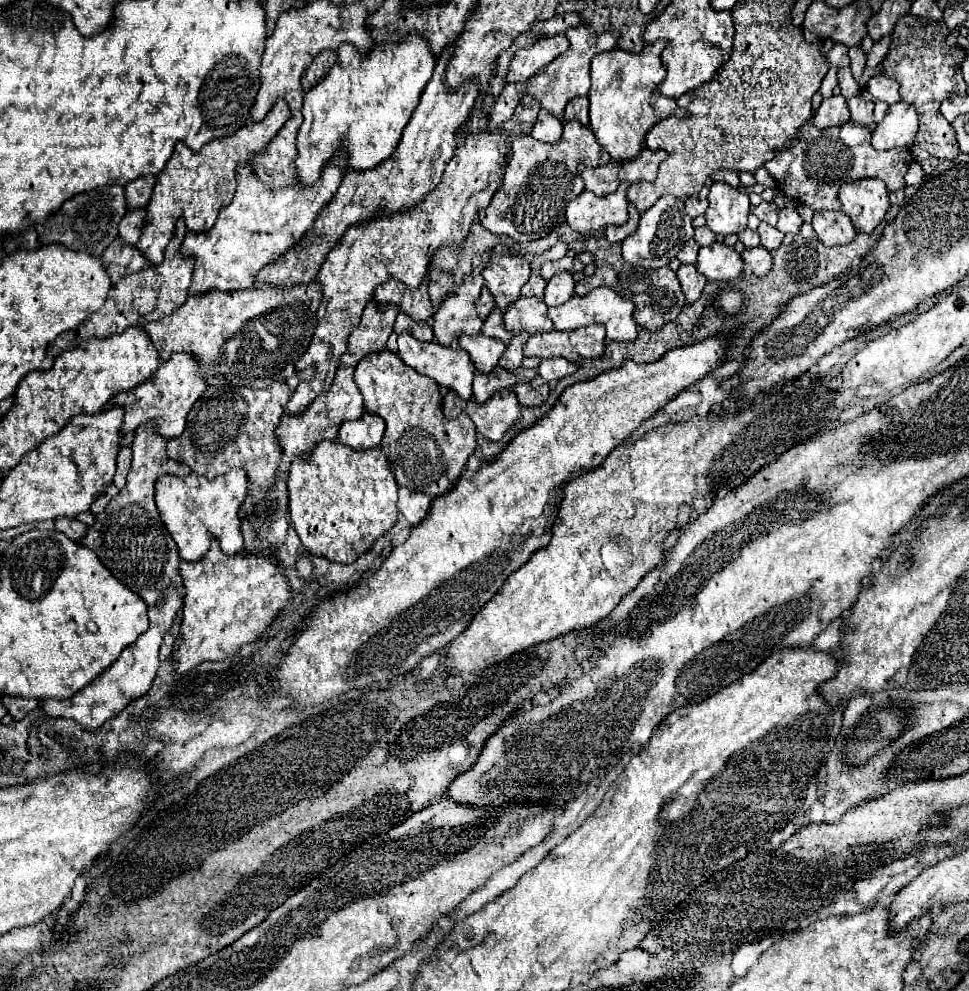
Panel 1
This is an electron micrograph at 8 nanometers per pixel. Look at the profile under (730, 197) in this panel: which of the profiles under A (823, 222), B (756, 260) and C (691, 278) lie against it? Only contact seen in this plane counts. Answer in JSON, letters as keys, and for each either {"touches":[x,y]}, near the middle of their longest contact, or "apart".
{"A":"apart","B":"apart","C":"apart"}

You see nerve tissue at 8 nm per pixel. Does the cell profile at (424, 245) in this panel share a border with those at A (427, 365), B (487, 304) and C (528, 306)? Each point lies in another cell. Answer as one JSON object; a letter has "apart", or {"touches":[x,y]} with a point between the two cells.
{"A":"apart","B":"apart","C":"apart"}

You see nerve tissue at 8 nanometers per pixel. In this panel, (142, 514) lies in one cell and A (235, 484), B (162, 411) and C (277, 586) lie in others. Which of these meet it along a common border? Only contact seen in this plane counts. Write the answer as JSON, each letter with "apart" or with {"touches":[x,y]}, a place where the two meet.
{"A":{"touches":[158,510]},"B":{"touches":[152,429]},"C":{"touches":[180,575]}}

